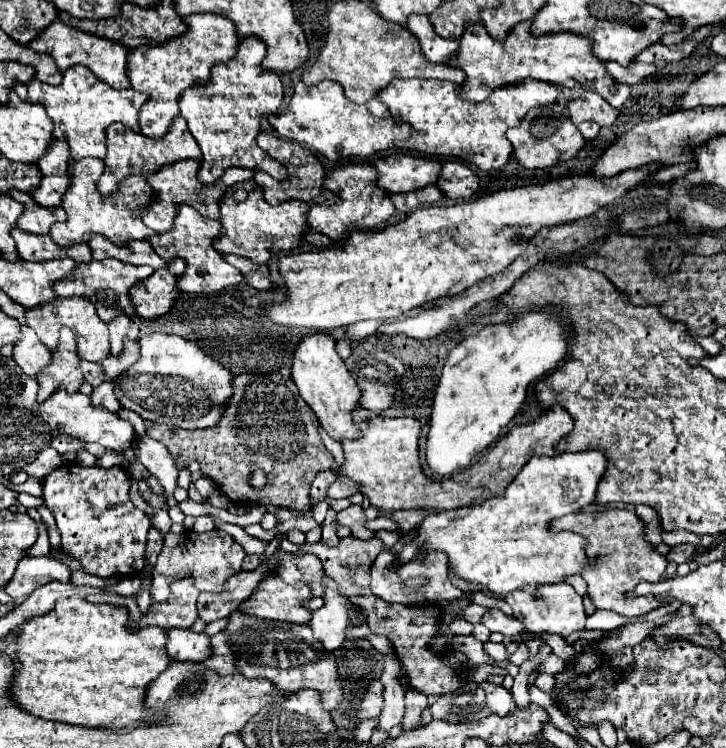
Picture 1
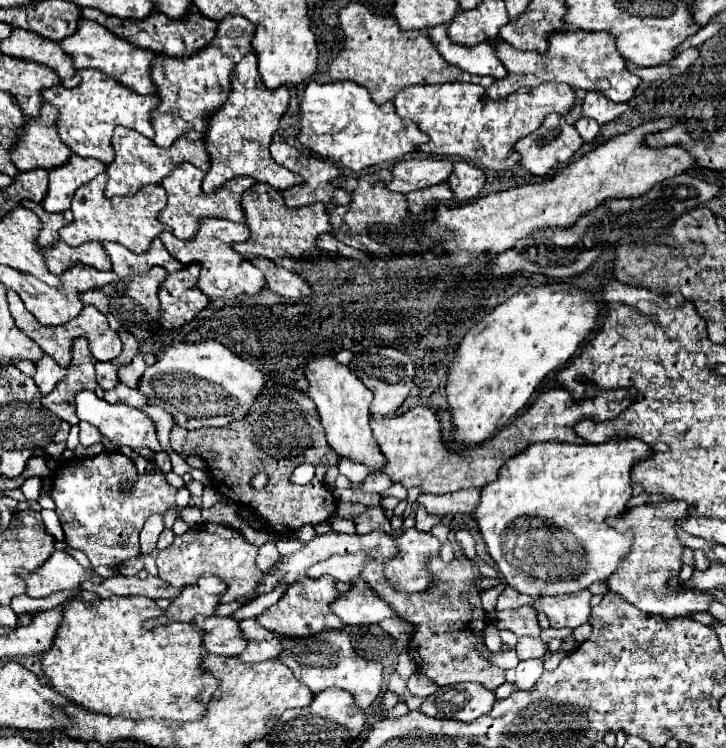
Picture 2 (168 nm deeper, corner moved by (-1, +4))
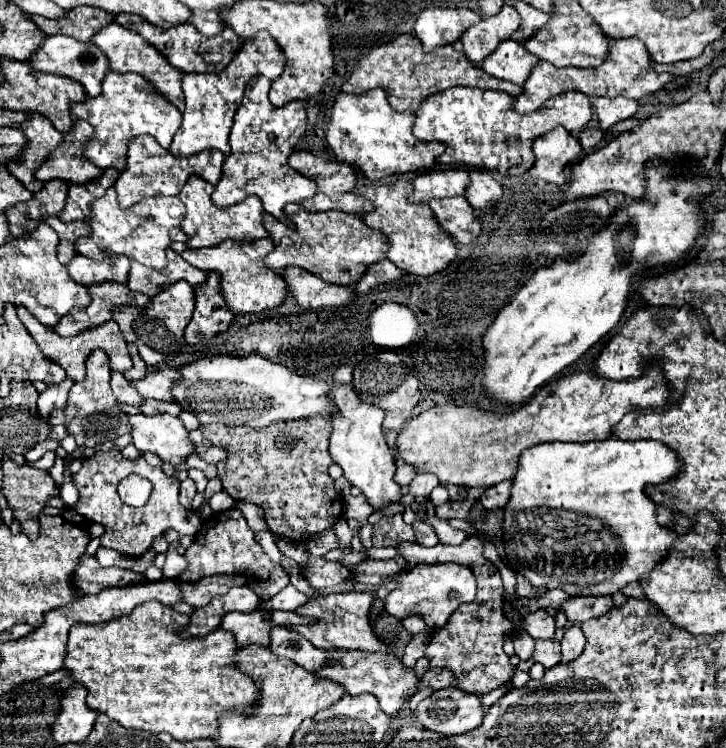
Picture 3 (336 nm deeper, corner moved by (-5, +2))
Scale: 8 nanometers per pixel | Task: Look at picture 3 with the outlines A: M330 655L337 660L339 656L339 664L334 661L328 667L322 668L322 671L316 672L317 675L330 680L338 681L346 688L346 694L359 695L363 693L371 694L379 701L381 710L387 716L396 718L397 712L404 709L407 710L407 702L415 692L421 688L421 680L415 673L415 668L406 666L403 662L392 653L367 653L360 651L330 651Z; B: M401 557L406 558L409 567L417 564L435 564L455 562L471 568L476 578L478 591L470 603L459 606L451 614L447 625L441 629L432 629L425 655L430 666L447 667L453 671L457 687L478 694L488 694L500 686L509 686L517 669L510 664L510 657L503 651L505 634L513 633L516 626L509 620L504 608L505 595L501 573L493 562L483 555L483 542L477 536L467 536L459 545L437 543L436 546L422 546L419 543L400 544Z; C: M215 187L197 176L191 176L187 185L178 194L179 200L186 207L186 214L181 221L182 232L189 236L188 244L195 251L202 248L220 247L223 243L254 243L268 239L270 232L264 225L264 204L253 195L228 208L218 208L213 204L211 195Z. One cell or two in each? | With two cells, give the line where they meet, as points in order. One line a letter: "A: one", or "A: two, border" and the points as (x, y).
A: one
B: one
C: one

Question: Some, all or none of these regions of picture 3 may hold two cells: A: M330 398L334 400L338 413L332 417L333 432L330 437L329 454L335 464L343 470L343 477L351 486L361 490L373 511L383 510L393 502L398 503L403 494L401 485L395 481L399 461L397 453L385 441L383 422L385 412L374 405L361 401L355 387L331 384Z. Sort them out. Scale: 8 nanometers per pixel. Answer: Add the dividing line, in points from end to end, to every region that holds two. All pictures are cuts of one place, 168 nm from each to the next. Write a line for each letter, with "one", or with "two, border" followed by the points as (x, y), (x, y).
A: one

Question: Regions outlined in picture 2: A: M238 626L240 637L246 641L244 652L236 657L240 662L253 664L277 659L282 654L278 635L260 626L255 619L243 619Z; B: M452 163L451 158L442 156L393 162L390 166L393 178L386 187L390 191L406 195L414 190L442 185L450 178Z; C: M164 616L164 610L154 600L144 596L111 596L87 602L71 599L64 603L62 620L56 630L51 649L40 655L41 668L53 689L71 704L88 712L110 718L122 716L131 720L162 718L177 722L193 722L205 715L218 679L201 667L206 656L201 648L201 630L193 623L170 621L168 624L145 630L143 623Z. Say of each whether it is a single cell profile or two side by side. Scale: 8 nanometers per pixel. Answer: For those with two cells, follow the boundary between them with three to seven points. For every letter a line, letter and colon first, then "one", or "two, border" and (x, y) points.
A: one
B: one
C: one

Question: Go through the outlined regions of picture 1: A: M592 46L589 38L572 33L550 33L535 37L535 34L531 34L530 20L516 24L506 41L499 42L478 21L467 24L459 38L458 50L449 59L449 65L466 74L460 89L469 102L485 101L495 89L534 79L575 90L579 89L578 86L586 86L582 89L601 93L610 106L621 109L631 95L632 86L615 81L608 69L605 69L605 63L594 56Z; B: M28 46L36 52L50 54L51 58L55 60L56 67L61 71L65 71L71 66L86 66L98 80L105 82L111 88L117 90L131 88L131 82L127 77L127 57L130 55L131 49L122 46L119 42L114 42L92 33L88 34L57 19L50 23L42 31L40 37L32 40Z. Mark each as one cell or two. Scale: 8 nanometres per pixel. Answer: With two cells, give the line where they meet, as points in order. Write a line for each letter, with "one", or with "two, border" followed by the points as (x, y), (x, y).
A: one
B: one

